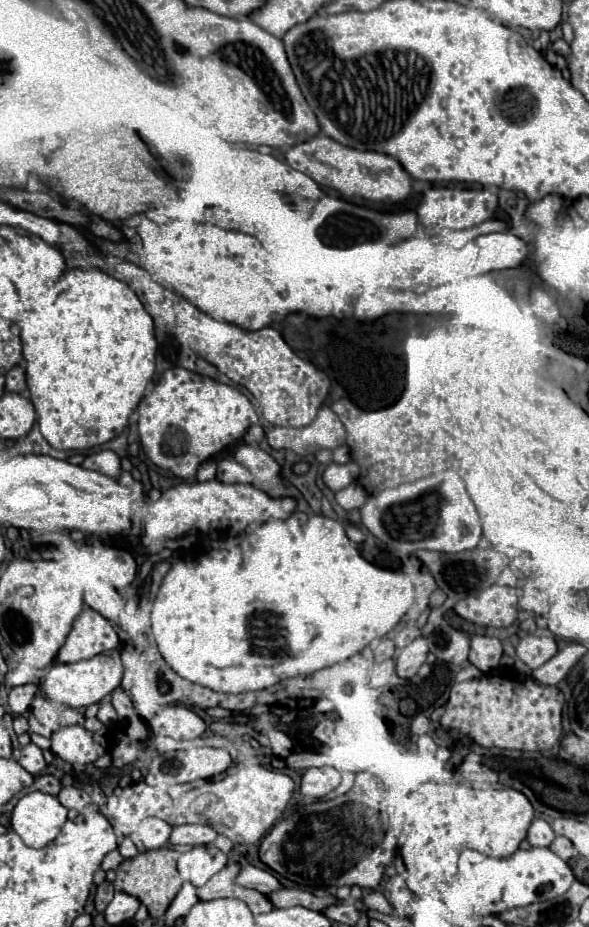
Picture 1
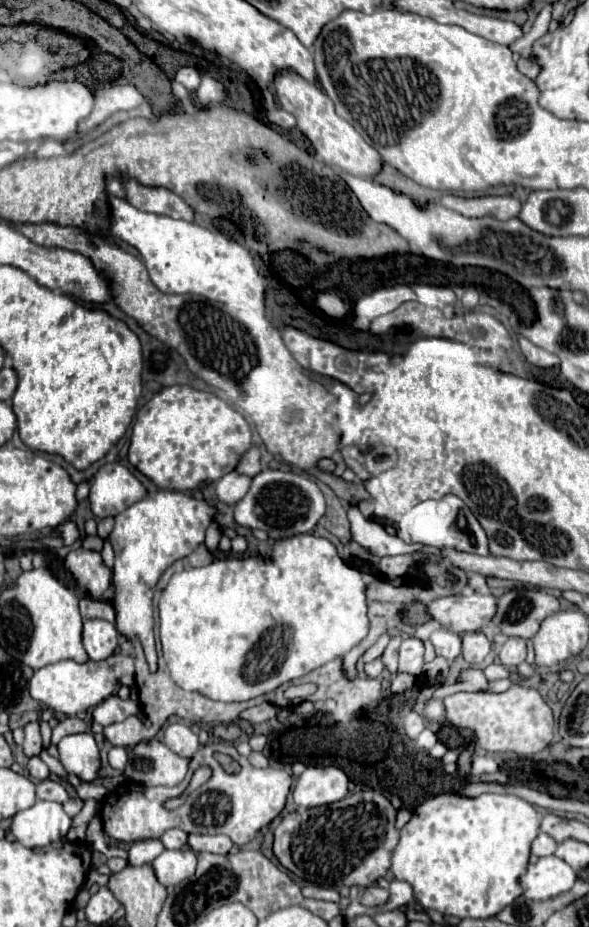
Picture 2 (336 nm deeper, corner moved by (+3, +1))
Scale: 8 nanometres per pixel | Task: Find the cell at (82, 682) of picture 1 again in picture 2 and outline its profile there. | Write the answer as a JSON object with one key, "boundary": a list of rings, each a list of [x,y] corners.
{"boundary":[[[61,660],[45,668],[39,668],[35,670],[29,682],[31,698],[47,704],[53,712],[59,712],[65,716],[77,716],[85,712],[87,708],[95,708],[97,704],[101,704],[105,698],[109,698],[115,692],[113,678],[107,674],[107,670],[99,670],[99,668],[101,668],[101,662],[77,664],[73,660]]]}

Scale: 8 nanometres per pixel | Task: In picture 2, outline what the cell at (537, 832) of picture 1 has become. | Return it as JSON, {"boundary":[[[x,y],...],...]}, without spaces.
{"boundary":[[[543,832],[535,838],[535,842],[531,846],[531,854],[537,856],[537,858],[551,856],[555,850],[557,850],[557,842],[549,834],[543,834]]]}

